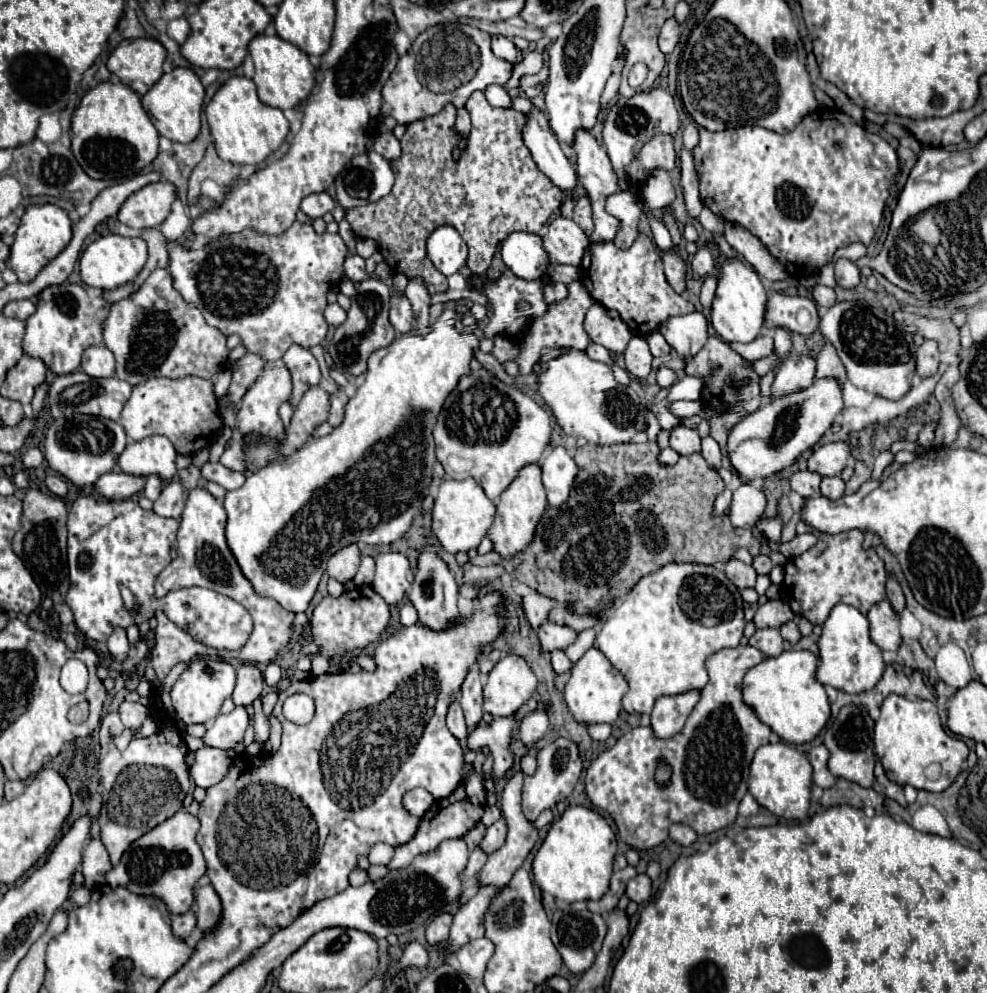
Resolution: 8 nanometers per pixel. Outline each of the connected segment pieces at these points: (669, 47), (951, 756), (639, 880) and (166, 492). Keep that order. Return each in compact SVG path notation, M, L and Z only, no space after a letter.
M669 18L659 32L659 48L663 54L669 54L673 52L677 42L679 42L679 24L675 18Z
M889 694L881 704L881 716L875 722L875 750L881 758L885 774L895 784L911 784L917 790L941 792L961 772L969 748L963 740L949 736L939 720L937 706L929 700L907 700L899 694Z
M637 874L635 878L631 878L627 882L627 890L625 890L627 898L641 904L647 902L651 898L651 880L647 874Z
M171 480L169 484L165 484L161 496L155 500L153 510L159 516L167 516L167 518L175 518L179 520L181 512L185 506L185 490L177 480Z

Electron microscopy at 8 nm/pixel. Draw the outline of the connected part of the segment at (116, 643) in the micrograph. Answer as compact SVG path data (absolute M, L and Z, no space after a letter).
M121 628L113 630L111 638L107 640L107 646L109 646L111 656L115 656L117 660L121 660L121 662L123 662L123 660L127 658L127 650L129 650L129 640L127 640L125 630L121 630Z

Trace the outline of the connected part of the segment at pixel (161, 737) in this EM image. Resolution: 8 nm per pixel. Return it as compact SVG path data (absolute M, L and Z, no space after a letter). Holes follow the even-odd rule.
M111 712L101 720L101 762L99 776L103 780L103 806L97 824L101 826L101 840L111 856L115 866L131 842L171 818L189 792L189 772L185 764L187 746L175 726L161 724L161 730L149 738L131 740L129 746L121 752L113 736L121 734L124 726L118 712ZM137 766L155 766L155 768L137 768ZM127 824L139 824L127 826Z

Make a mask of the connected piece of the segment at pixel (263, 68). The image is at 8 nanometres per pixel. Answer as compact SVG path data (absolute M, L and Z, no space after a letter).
M259 34L249 42L249 54L255 62L253 82L257 86L259 100L263 104L269 104L269 106L275 106L281 110L295 108L313 90L315 66L309 62L309 56L303 50L299 50L295 44L291 44L279 36Z

